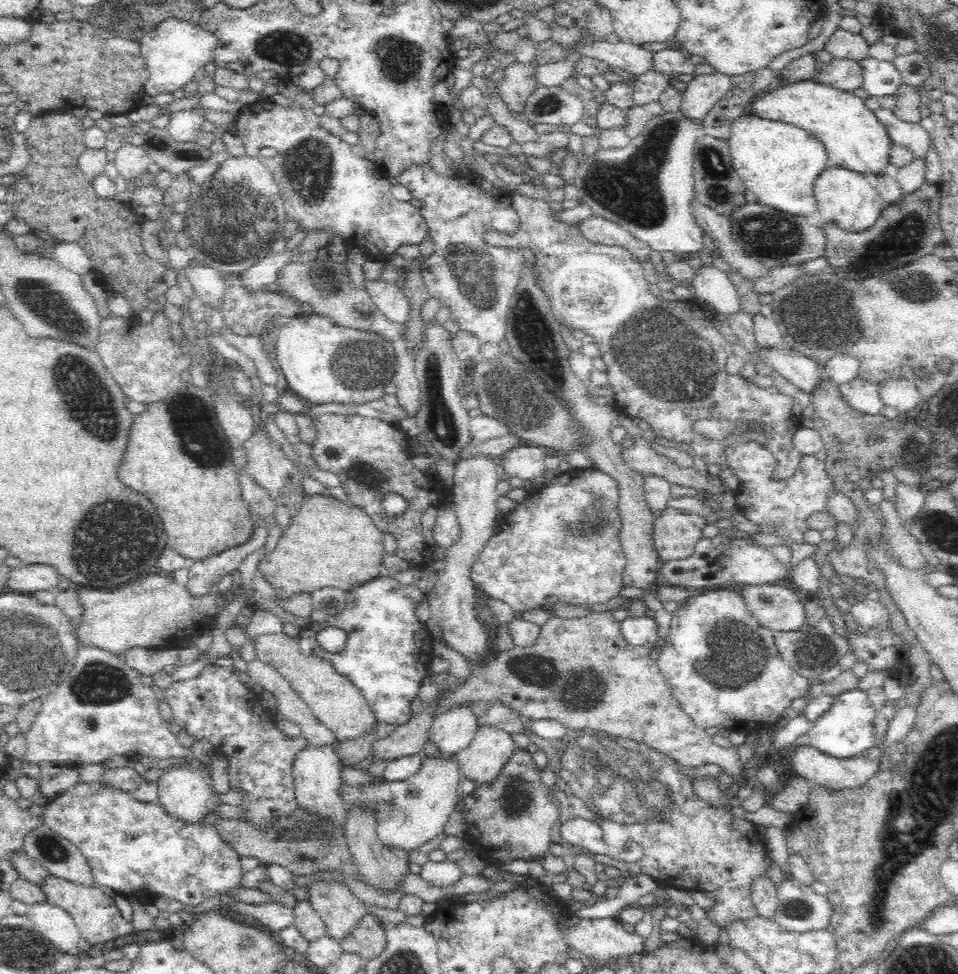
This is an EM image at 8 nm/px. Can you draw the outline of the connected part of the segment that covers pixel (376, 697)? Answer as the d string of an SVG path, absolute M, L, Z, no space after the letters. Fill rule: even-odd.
M384 572L378 578L374 578L372 582L346 592L345 596L347 598L346 609L336 614L335 617L328 618L327 622L329 626L344 630L346 633L345 645L336 652L324 650L318 644L316 635L318 631L324 630L326 625L318 626L314 622L308 627L302 628L299 636L295 638L300 654L306 658L313 656L314 658L327 660L337 674L347 678L360 691L379 723L386 722L386 724L402 726L413 716L410 704L418 696L422 680L428 676L430 662L433 655L435 655L435 640L432 633L426 626L427 624L420 622L418 616L416 616L416 608L422 602L427 603L428 595L421 589L419 590L413 583L401 584L396 579L386 576Z

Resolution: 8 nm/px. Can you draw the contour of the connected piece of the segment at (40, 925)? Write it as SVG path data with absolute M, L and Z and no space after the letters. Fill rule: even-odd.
M47 902L27 906L27 916L34 929L55 951L74 957L81 955L78 940L81 936L73 918Z

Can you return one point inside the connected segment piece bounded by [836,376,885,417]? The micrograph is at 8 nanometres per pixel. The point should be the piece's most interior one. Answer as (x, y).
(862, 396)

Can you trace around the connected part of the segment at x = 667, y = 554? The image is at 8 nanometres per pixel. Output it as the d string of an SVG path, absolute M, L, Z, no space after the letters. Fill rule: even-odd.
M670 507L660 510L652 527L652 545L661 562L692 556L708 522L696 514L685 514Z

